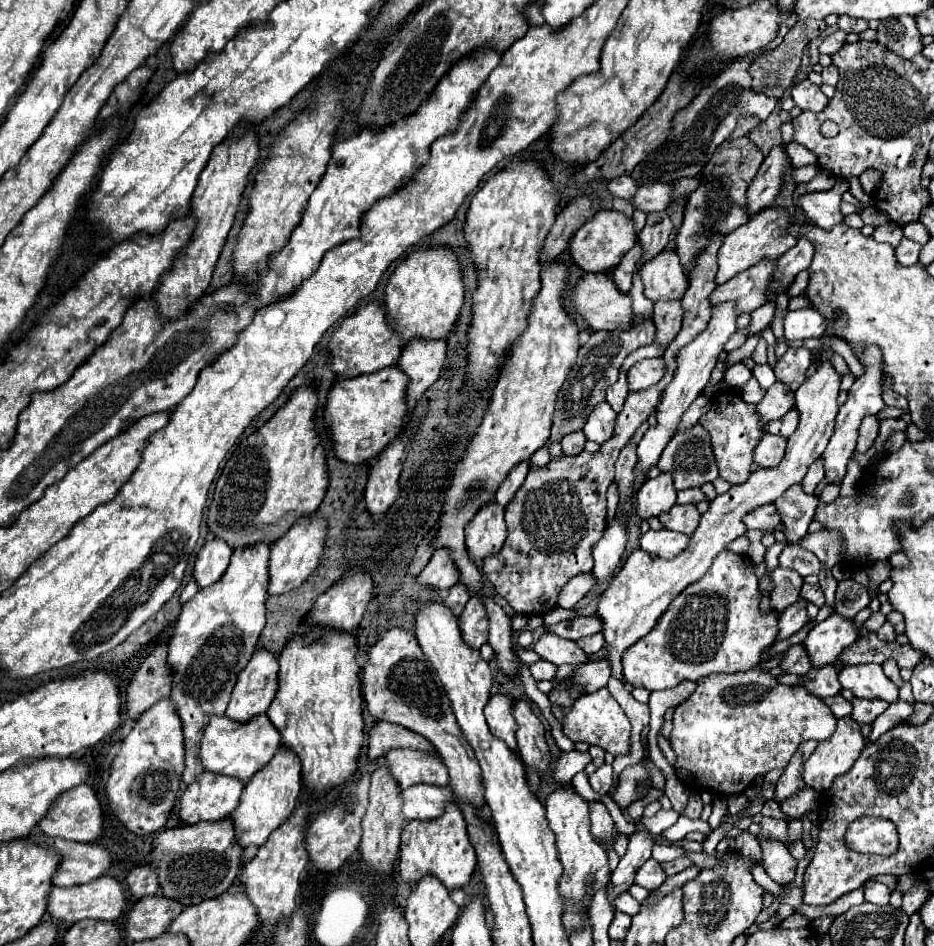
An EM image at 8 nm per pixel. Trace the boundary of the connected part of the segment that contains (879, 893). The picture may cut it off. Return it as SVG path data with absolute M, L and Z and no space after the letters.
M872 880L864 886L864 896L866 896L866 902L870 902L870 904L886 906L890 902L890 894L892 894L892 890L882 882Z

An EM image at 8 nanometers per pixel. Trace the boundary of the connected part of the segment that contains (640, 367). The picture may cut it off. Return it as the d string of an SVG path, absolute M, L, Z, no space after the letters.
M646 358L636 362L628 370L628 390L640 392L654 386L666 372L666 364L662 358Z

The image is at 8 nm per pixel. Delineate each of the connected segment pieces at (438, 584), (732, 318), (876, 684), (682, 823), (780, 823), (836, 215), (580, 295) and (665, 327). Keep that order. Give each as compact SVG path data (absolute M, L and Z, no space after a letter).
M440 548L432 554L426 568L418 574L418 580L424 586L434 586L440 590L450 590L458 580L460 572L454 566L454 560L450 556L450 548Z
M728 300L726 304L716 304L716 308L712 308L712 318L706 326L704 332L700 332L688 346L684 346L678 354L676 354L676 372L672 382L662 390L660 402L656 406L656 426L648 428L646 434L642 436L642 440L638 442L638 462L634 466L634 482L632 482L632 494L630 494L630 502L634 500L636 490L644 484L644 480L648 478L648 472L652 466L658 464L662 450L666 448L666 444L672 440L680 418L684 416L684 412L688 410L688 406L702 394L702 388L708 384L710 380L712 368L718 362L718 356L724 350L724 344L730 340L730 336L738 330L736 326L738 314L736 314L736 304L732 304L732 300Z
M856 664L840 670L838 680L856 698L878 698L888 704L898 702L898 686L882 672L880 664Z
M681 815L674 825L662 833L662 836L671 842L676 842L692 831L709 834L711 828L708 822L704 822L701 819L690 819Z
M764 818L760 822L760 834L756 836L758 840L768 838L768 840L778 840L782 842L786 848L790 848L790 840L788 840L788 822L786 820L776 820L776 818Z
M836 180L836 186L830 188L828 192L804 194L798 206L816 226L832 230L836 224L844 222L844 216L840 212L840 202L842 202L840 196L844 190L848 190L848 180Z
M608 272L584 274L584 278L578 282L572 294L572 304L584 316L584 320L588 322L592 330L610 332L610 330L620 330L620 328L632 328L632 324L636 324L636 314L632 312L632 296L620 292Z
M660 300L654 302L654 324L656 324L656 342L668 346L676 332L680 332L680 324L684 320L684 308L680 300Z

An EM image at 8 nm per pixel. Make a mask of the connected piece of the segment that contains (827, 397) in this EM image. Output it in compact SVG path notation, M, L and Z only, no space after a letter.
M836 312L836 316L832 320L828 320L826 334L820 336L822 344L812 352L814 362L818 362L818 368L816 368L814 376L810 376L796 390L796 404L794 406L800 412L800 424L798 424L796 432L788 438L788 450L786 450L784 460L776 468L758 468L756 472L752 472L748 482L732 486L726 494L716 496L710 502L708 512L702 514L700 524L698 524L696 532L692 534L690 546L684 552L680 552L676 558L672 558L672 560L650 558L644 550L638 548L628 556L622 570L610 580L610 586L604 592L596 614L604 620L602 632L606 638L606 646L608 646L606 654L612 662L614 676L622 678L622 664L620 664L622 652L628 646L636 644L640 638L644 638L654 628L658 618L668 610L672 600L680 592L684 592L684 588L688 588L688 584L700 580L708 572L716 554L720 554L732 540L736 540L738 536L742 536L746 532L742 518L748 512L752 512L756 506L772 504L790 486L800 484L802 478L806 476L810 464L822 456L822 452L834 432L834 420L836 420L836 414L840 408L840 404L838 404L840 374L834 370L834 364L830 360L830 356L834 354L834 350L830 346L830 338L838 338L836 330L844 328L844 322L846 322L844 312Z

